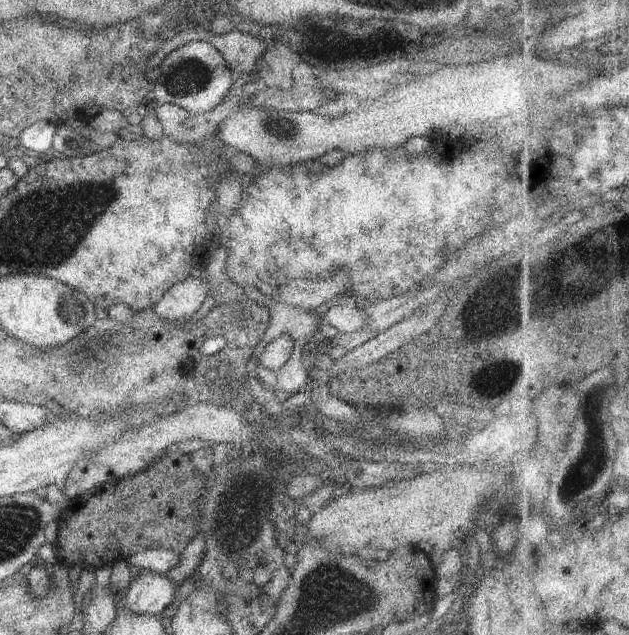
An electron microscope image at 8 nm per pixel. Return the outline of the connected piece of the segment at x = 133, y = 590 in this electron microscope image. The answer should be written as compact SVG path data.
M142 571L119 604L135 614L160 617L173 604L175 584L166 575Z

